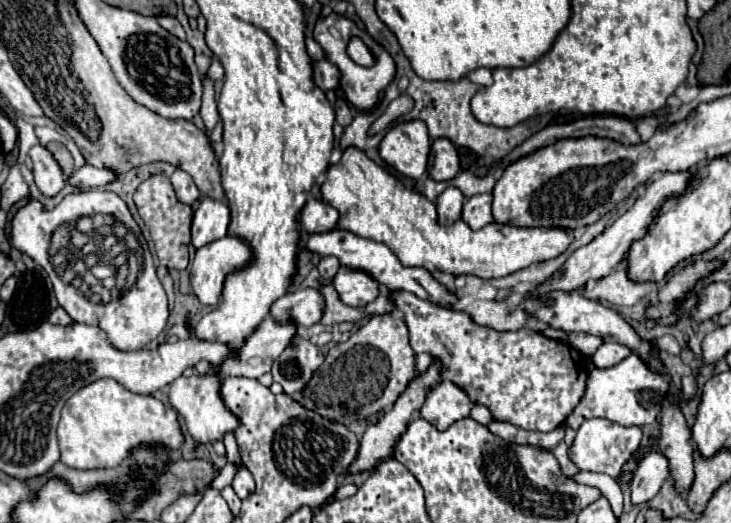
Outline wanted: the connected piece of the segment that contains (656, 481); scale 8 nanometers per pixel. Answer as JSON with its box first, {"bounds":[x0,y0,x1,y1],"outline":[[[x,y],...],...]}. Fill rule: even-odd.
{"bounds":[632,453,668,505],"outline":[[[650,453],[646,455],[632,479],[632,503],[644,505],[648,503],[662,487],[662,483],[668,479],[668,463],[662,453]]]}

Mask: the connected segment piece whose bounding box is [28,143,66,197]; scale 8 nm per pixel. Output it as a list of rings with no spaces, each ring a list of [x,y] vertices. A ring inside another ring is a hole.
[[[40,143],[34,145],[28,155],[34,161],[34,179],[36,179],[38,189],[48,197],[56,195],[64,187],[66,177],[62,173],[62,167],[54,159],[54,155]]]

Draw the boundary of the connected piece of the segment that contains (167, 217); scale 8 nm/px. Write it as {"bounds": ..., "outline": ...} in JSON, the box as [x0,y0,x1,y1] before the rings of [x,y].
{"bounds":[134,175,192,269],"outline":[[[154,175],[146,179],[134,193],[134,203],[138,207],[138,213],[144,221],[144,225],[150,231],[150,237],[154,241],[156,255],[160,259],[160,265],[168,269],[186,269],[188,265],[188,245],[190,245],[190,225],[192,225],[192,207],[178,201],[174,187],[166,175]]]}

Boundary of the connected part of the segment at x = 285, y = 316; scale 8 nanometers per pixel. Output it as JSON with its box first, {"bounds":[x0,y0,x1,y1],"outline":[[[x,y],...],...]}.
{"bounds":[270,289,322,331],"outline":[[[318,289],[290,291],[272,303],[270,315],[280,325],[294,323],[302,331],[302,329],[320,321],[320,317],[322,317],[322,295],[318,293]]]}

